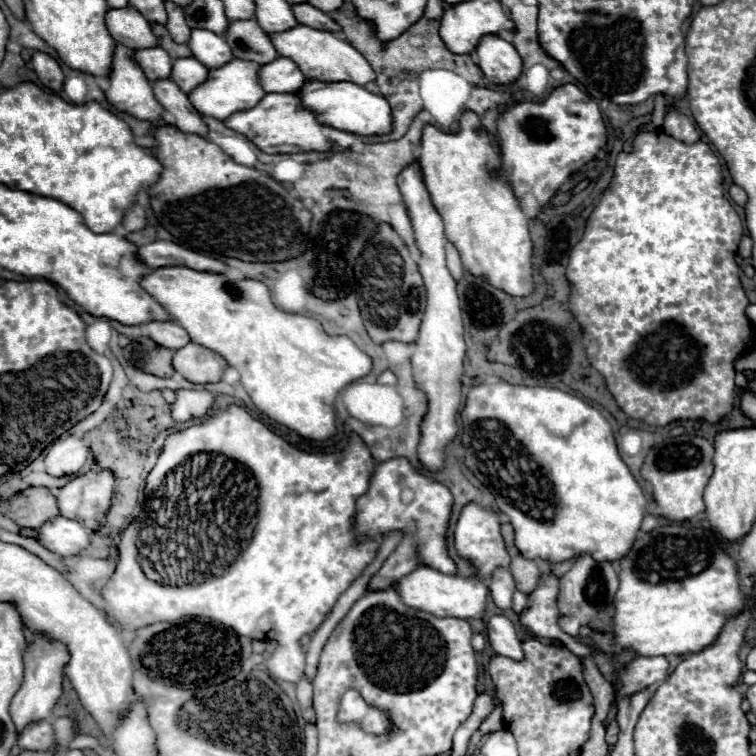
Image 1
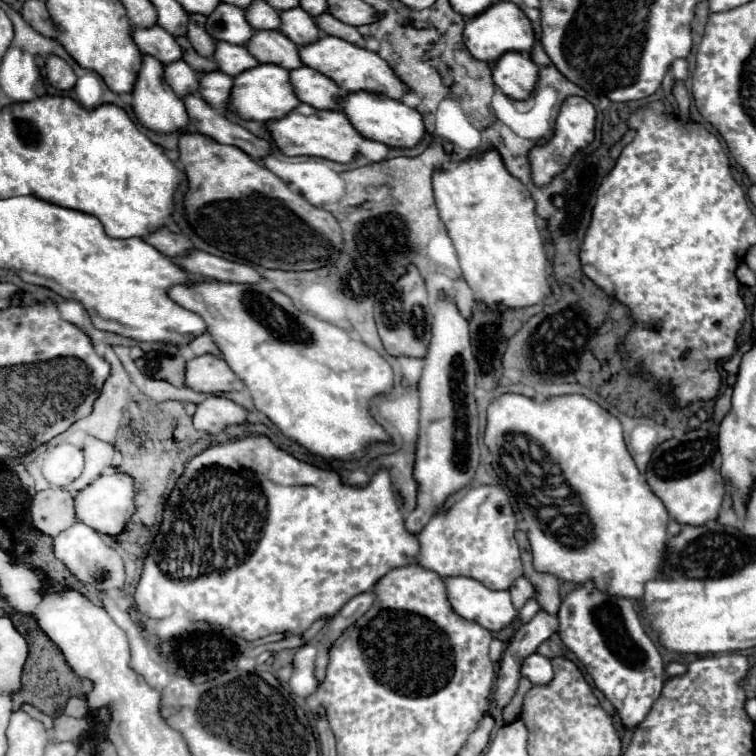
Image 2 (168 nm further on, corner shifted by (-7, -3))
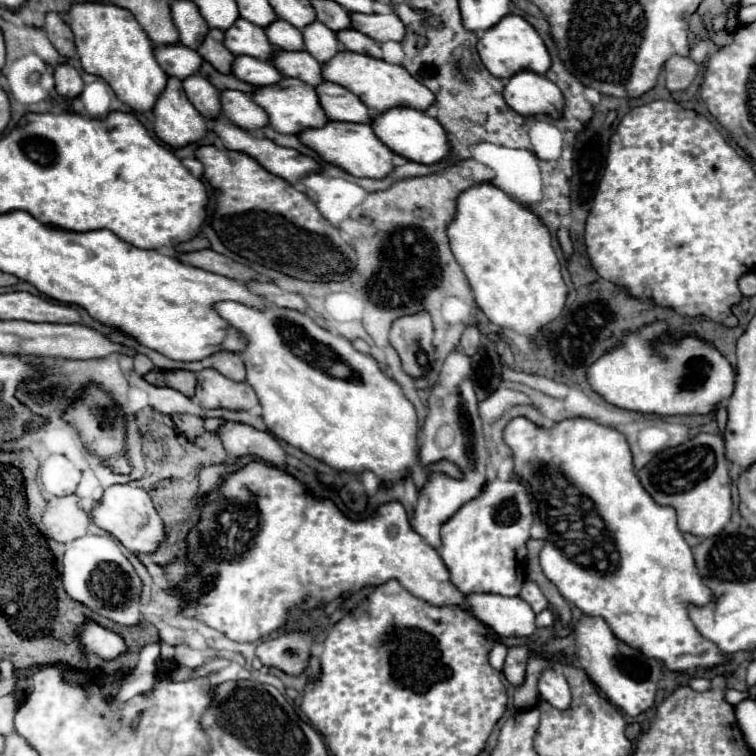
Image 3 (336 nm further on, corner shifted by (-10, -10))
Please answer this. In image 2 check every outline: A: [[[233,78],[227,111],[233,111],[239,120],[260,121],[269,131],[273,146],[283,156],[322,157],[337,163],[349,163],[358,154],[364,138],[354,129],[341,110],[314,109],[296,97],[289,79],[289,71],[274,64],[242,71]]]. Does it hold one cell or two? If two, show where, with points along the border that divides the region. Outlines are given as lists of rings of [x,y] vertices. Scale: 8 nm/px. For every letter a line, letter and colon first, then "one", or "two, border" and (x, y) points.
A: two, border (299, 101), (281, 117), (270, 118), (262, 122)

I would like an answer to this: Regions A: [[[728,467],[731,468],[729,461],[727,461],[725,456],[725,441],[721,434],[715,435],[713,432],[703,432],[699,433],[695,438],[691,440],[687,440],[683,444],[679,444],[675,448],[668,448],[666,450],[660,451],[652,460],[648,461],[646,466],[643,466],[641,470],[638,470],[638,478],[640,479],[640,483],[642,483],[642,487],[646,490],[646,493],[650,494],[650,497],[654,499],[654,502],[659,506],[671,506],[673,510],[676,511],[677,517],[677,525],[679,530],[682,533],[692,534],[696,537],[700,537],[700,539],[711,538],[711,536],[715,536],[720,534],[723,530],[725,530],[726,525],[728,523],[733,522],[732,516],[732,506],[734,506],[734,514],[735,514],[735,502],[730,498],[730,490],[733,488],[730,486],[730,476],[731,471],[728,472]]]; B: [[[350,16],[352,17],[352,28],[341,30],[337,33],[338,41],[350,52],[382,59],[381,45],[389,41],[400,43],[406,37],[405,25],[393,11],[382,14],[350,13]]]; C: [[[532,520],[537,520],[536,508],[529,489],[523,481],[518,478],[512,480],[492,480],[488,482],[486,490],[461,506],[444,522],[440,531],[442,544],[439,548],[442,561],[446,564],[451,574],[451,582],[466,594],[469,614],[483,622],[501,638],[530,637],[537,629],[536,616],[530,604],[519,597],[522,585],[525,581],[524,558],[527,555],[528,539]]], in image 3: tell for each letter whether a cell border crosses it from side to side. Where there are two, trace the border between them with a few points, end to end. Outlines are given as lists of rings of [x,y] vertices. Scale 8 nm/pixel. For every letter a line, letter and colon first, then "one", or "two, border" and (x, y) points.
A: one
B: two, border (351, 28), (365, 33), (380, 45)
C: two, border (467, 595), (469, 593), (495, 593), (506, 596), (518, 596)

